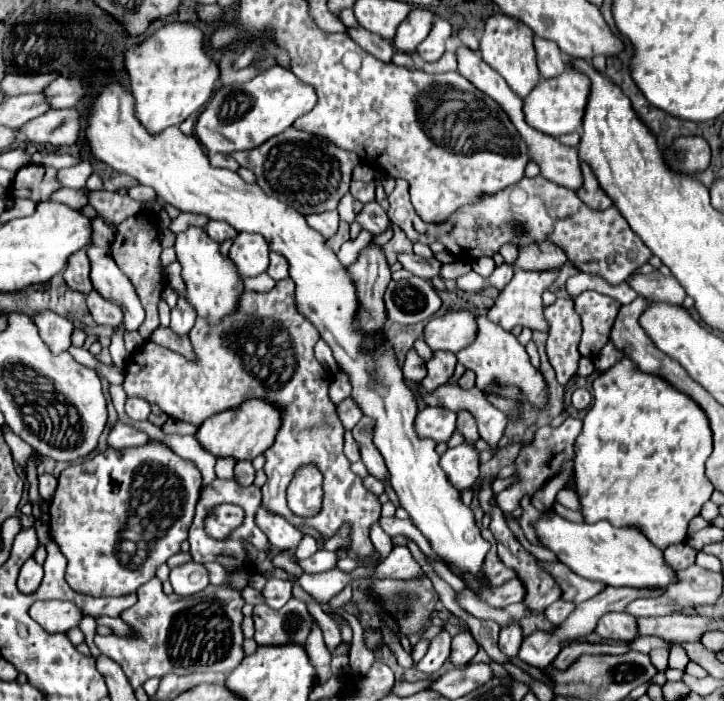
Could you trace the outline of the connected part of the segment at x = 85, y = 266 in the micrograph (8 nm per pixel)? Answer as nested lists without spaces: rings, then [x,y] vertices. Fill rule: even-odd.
[[[84,249],[70,257],[68,267],[64,271],[64,279],[66,279],[70,289],[80,291],[84,295],[94,289],[92,281],[90,281],[90,261],[88,261],[88,255]]]

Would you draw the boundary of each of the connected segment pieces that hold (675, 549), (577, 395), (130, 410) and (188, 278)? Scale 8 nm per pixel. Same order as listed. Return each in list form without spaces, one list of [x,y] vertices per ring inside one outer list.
[[[686,543],[670,545],[668,549],[664,549],[664,563],[666,563],[672,571],[686,569],[686,567],[690,567],[694,561],[696,561],[696,551],[694,551],[690,545],[686,545]]]
[[[576,389],[572,393],[572,405],[576,409],[586,409],[590,405],[590,401],[592,401],[592,393],[588,389]]]
[[[130,397],[126,399],[126,415],[132,421],[146,421],[150,415],[150,405],[138,397]]]
[[[190,227],[188,231],[176,235],[174,249],[182,265],[182,279],[186,285],[184,297],[196,309],[198,317],[208,319],[210,325],[216,325],[216,321],[228,313],[234,313],[238,309],[240,295],[244,293],[244,275],[238,273],[234,261],[228,255],[220,253],[220,243],[212,241],[204,229]]]

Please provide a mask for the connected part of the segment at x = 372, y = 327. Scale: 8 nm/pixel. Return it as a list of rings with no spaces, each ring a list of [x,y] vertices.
[[[368,245],[356,263],[348,267],[350,275],[356,281],[358,287],[358,299],[360,299],[360,317],[358,327],[366,333],[378,333],[378,329],[384,329],[386,325],[386,309],[384,309],[384,289],[390,281],[390,269],[384,257],[382,247]]]

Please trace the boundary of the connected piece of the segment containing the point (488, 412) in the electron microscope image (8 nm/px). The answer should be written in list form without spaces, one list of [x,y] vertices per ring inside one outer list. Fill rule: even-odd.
[[[420,385],[420,395],[424,397],[426,405],[438,405],[446,407],[452,411],[468,411],[474,415],[478,423],[478,433],[480,437],[493,448],[498,448],[498,442],[503,436],[507,423],[507,416],[496,409],[484,393],[474,387],[474,389],[460,389],[458,385],[444,385],[438,391],[426,393],[424,387]]]

